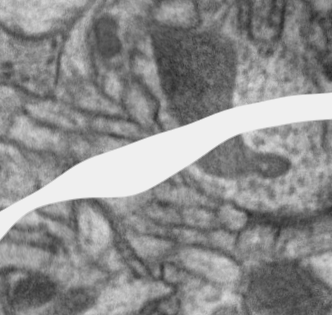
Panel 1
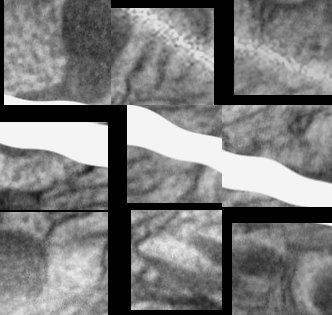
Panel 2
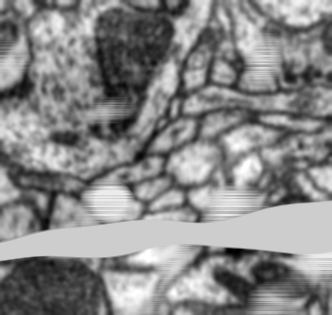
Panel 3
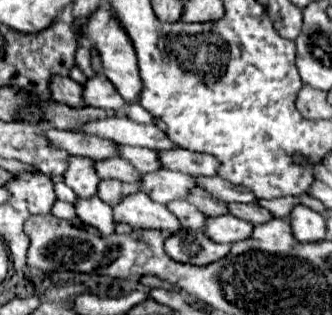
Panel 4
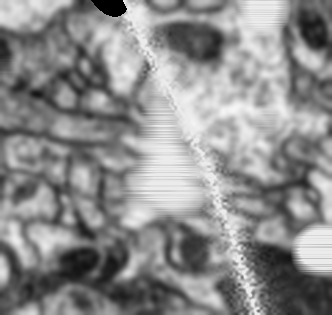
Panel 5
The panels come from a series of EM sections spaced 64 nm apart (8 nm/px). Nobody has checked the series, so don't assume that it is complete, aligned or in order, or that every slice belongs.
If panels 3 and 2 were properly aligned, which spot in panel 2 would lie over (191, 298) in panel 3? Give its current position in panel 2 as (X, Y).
(161, 257)

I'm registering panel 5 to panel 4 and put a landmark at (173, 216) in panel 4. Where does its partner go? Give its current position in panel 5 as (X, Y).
(177, 226)

